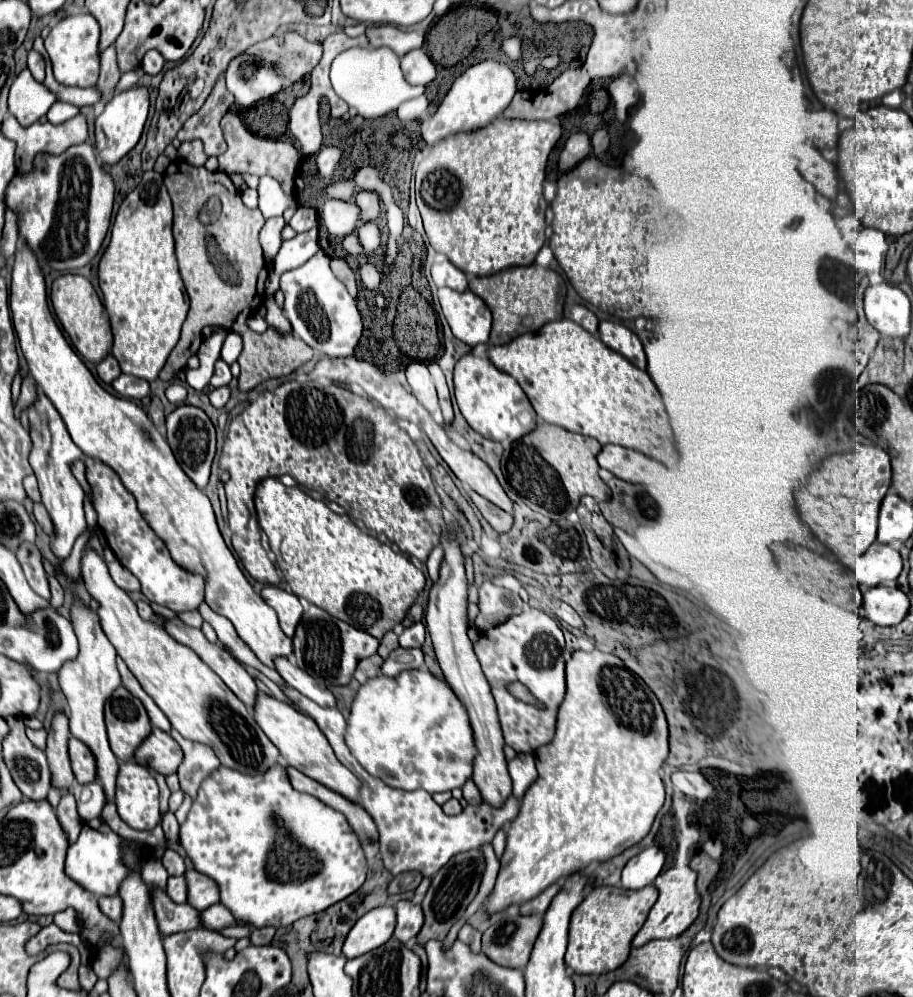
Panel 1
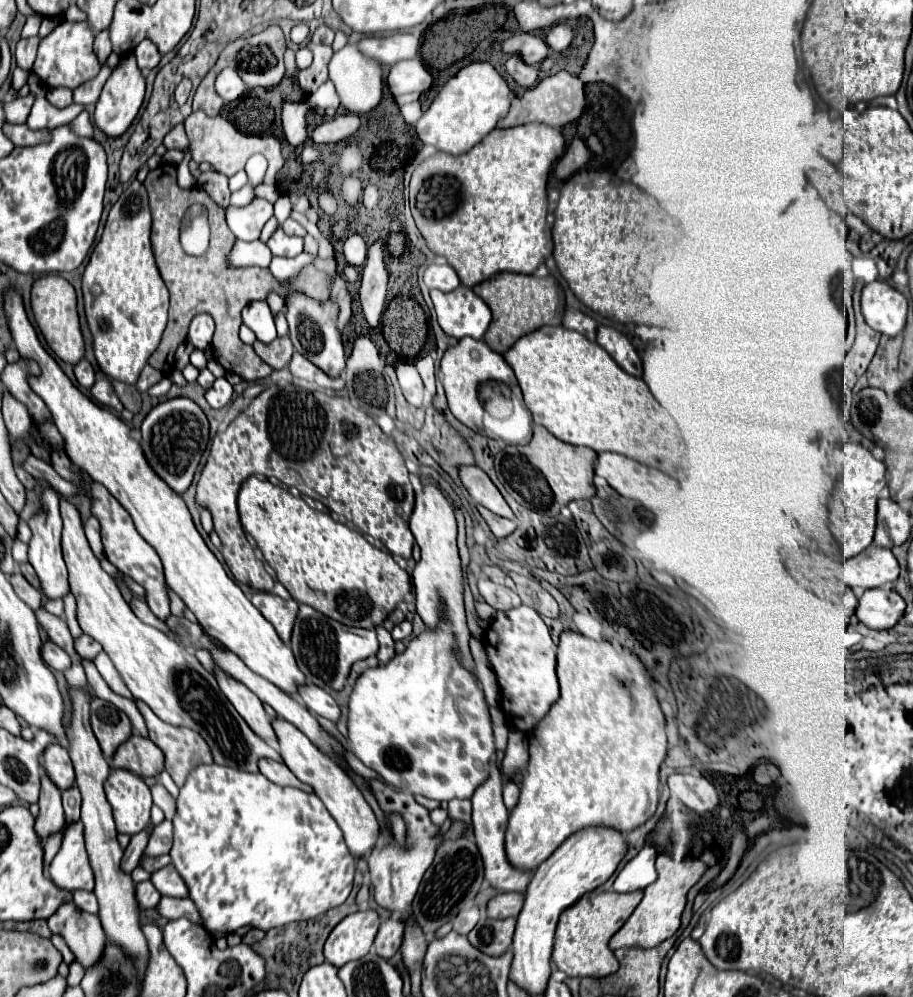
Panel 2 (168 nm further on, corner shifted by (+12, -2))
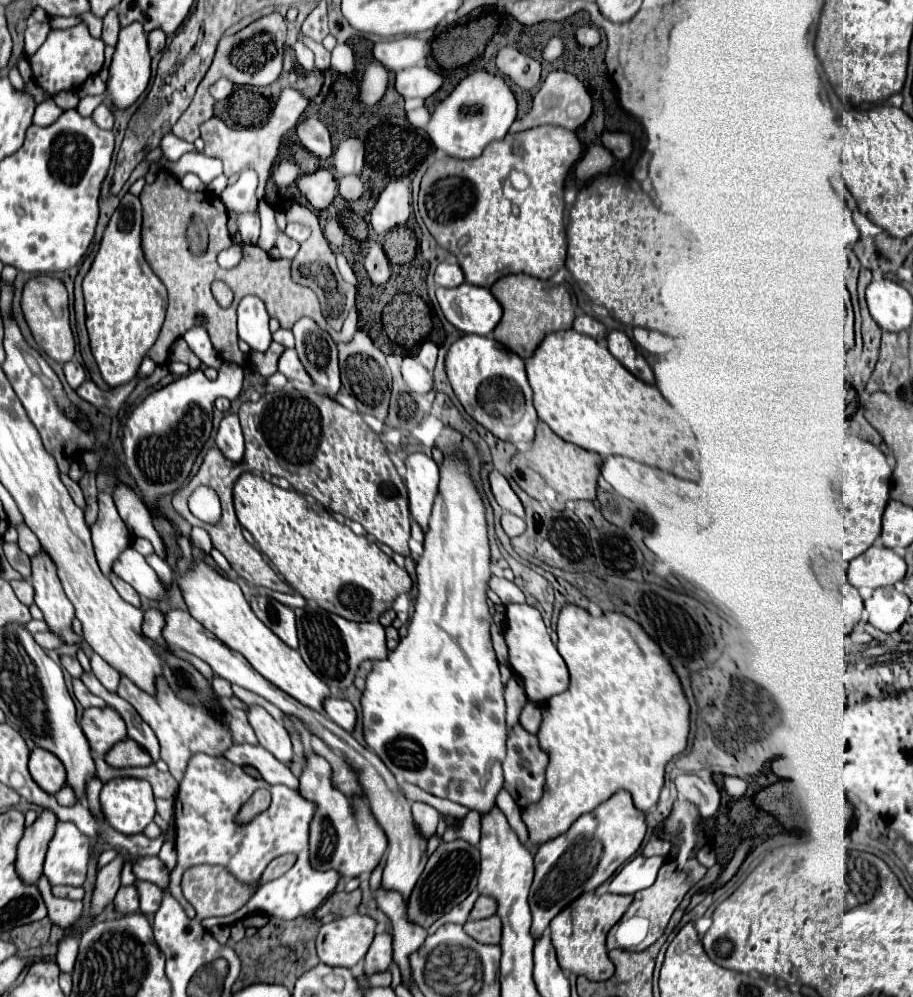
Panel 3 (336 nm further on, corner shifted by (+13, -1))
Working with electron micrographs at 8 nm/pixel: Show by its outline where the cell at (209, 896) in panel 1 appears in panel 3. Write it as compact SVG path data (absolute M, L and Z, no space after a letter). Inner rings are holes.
M140 856L132 862L132 872L138 880L152 882L156 886L168 886L168 868L158 856Z

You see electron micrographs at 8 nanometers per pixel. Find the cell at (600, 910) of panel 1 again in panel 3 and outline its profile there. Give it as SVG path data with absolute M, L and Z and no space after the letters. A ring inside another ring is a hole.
M582 894L578 896L572 904L568 904L552 922L550 922L550 932L552 932L552 944L558 954L558 964L574 972L576 976L586 976L588 980L608 980L614 974L614 964L608 958L606 952L606 934L608 930L624 916L626 908L630 906L634 898L632 896L620 896L620 894Z

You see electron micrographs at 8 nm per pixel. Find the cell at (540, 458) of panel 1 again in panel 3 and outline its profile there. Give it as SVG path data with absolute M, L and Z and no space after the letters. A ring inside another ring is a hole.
M540 420L532 448L526 452L518 452L510 460L508 476L518 482L518 486L532 498L548 504L554 510L564 510L564 504L568 500L596 500L600 466L602 458L596 452L588 452L578 448L576 444L568 444Z

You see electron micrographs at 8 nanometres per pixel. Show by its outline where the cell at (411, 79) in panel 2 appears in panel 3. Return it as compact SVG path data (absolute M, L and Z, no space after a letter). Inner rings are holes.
M426 66L408 68L396 74L396 90L404 98L428 98L442 86L442 76Z

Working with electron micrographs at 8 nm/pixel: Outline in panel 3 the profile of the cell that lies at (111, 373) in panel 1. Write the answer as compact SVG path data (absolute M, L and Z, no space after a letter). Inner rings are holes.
M70 360L68 364L64 364L64 374L66 374L66 382L70 384L70 388L78 388L82 382L84 382L84 378L86 378L86 370L82 368L82 364L80 362L76 362L76 360Z

